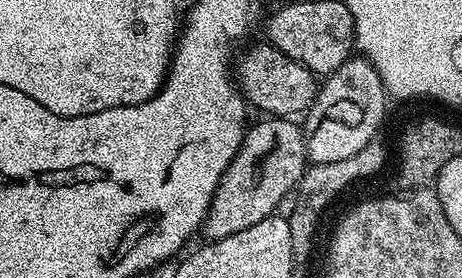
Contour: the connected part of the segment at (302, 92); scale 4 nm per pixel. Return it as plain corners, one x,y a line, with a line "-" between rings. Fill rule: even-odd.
269,42
258,44
255,48
250,48
242,56
242,61
236,64
236,83
245,99
251,105
254,104
270,118
298,118
309,112
314,105
314,97
317,96
320,87
319,81
314,73
309,72
300,62
288,58
280,50
276,50

